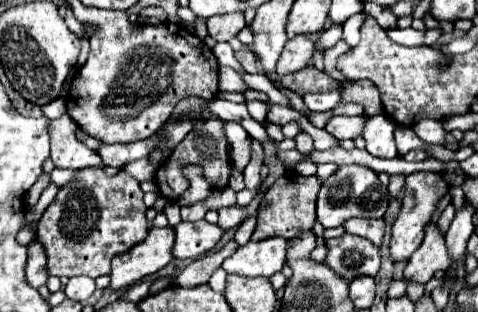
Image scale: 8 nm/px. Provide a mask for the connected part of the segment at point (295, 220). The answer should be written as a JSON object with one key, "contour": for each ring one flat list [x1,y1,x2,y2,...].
{"contour":[[288,172,286,176,278,178,266,192,258,208,258,224,252,234,252,240,264,240,264,238,274,238,282,236,286,240,292,240,304,230,312,230,316,222,316,196,320,192,322,182,318,176,300,176,296,172]]}

